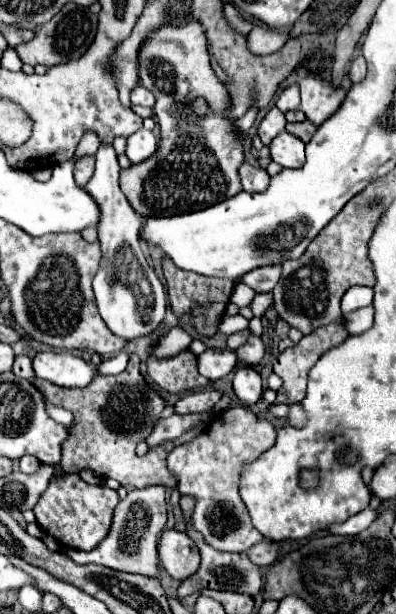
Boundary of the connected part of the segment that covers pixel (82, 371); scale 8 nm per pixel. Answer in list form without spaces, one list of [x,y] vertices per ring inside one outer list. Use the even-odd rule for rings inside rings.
[[[69,351],[37,353],[33,369],[39,379],[51,381],[59,387],[87,387],[95,377],[91,363]]]

